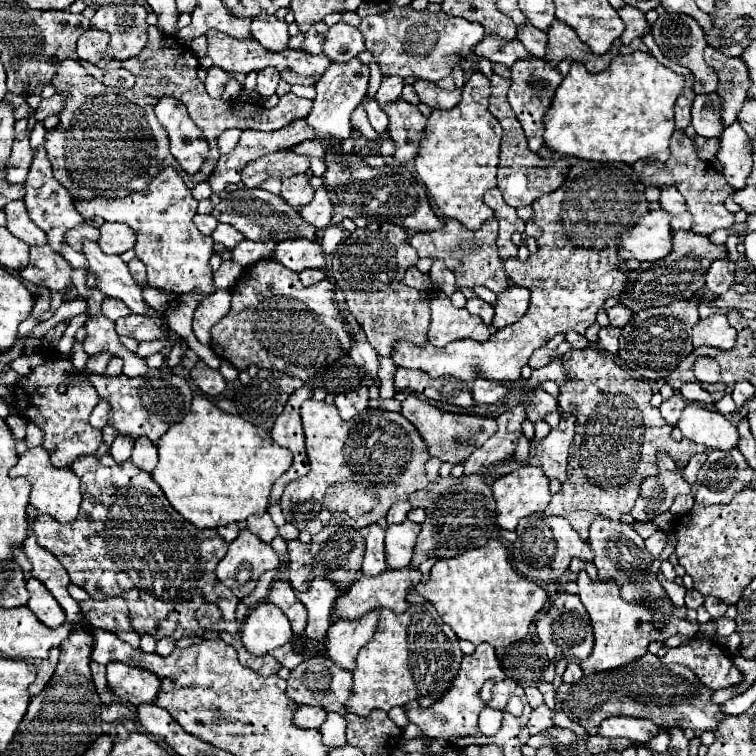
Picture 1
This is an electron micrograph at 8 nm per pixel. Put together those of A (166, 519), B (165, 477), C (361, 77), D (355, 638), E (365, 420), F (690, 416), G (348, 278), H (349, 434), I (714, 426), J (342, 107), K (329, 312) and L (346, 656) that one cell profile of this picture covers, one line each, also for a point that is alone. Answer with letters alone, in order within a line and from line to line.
A
B
C J
D L
E H
F I
G
K

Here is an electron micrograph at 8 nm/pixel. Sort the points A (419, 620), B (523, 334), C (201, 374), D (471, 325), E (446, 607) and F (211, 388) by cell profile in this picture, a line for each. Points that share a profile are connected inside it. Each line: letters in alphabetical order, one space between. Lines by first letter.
A
B
C F
D
E

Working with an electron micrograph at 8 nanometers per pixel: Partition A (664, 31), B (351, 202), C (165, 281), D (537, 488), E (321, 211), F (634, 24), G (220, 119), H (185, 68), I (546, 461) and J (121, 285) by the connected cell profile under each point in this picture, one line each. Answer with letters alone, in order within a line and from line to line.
A
B
C
D
E
F
G H
I
J

